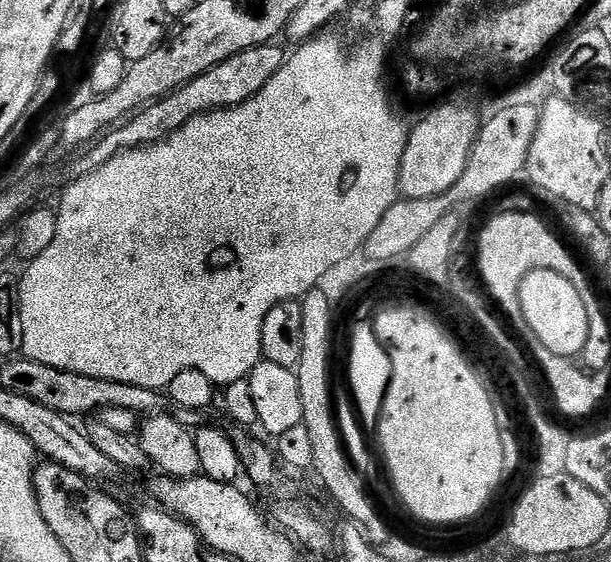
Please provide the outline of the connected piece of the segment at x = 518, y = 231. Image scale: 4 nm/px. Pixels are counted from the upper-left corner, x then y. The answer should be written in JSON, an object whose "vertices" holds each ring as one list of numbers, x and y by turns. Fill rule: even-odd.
{"vertices":[[512,212,510,216,501,218,498,215,489,217,487,225,482,227,483,238,483,272,487,275,491,289,498,298,507,298,507,294,519,294,521,280,534,270,548,270,555,266,555,272,563,270,563,276,580,274,584,267,569,251,563,247,560,235,543,230,539,222,533,218,523,218]]}

